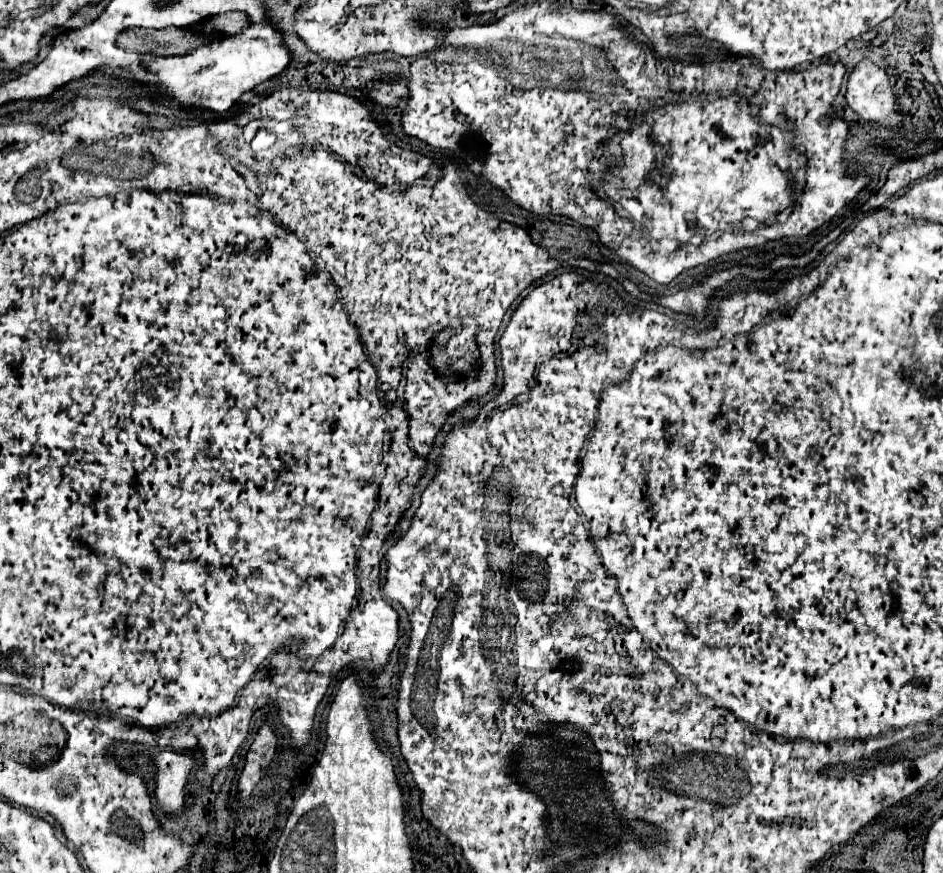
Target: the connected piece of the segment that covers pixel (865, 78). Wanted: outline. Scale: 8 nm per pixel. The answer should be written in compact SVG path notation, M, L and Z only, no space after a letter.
M863 58L853 68L847 82L845 102L863 120L879 122L889 128L901 124L899 106L891 92L889 78L885 70L869 58Z

